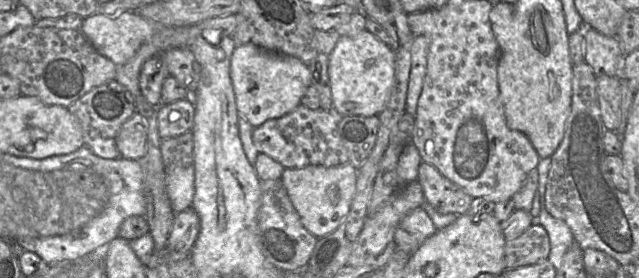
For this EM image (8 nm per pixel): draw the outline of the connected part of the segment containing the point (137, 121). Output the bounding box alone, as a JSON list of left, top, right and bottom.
[117,111,148,160]

